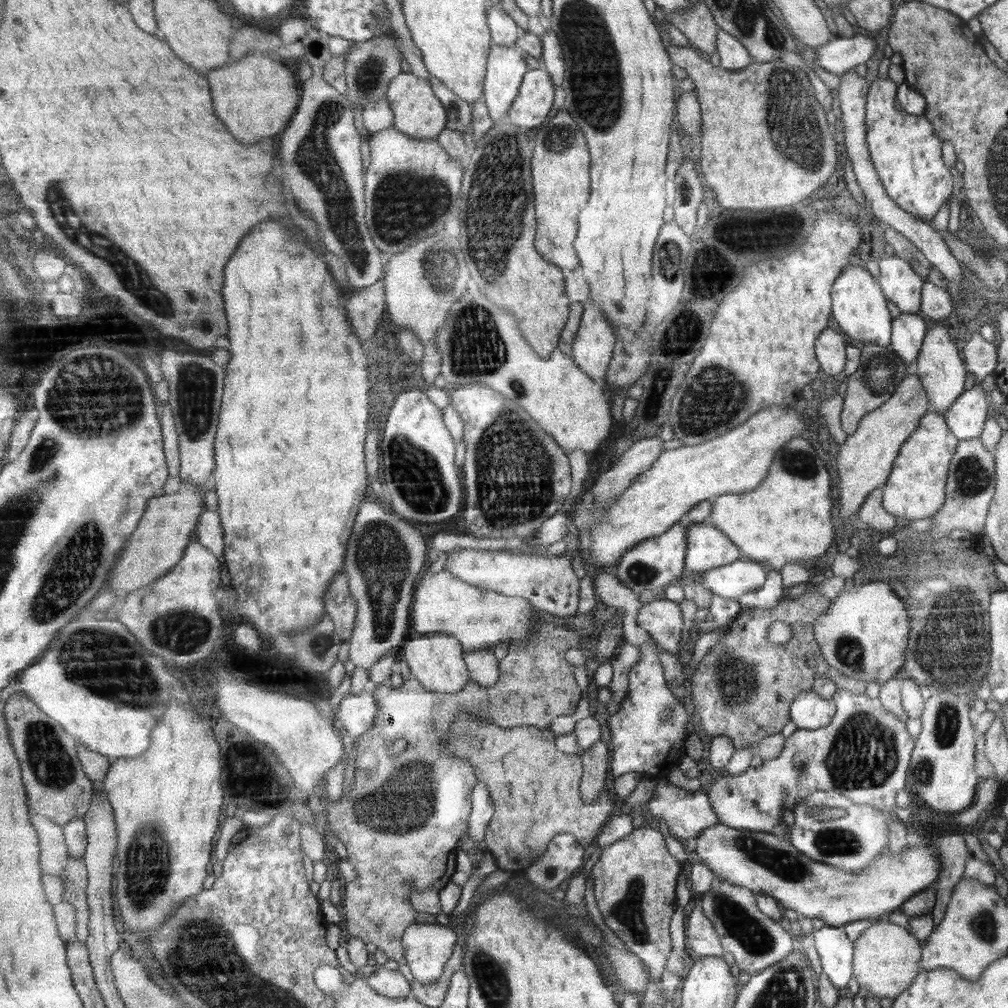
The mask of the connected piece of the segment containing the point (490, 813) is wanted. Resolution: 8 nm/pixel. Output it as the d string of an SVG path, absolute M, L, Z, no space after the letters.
M479 781L472 792L470 832L474 847L481 851L480 842L486 842L487 827L496 813L493 797L486 784Z

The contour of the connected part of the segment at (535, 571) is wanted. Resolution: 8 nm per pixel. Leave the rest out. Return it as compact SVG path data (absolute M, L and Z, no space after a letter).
M481 549L453 550L445 567L461 580L477 587L493 589L507 596L520 596L530 600L533 607L554 615L571 616L578 613L580 605L580 578L573 570L571 558L566 555L522 555L509 550L488 551Z

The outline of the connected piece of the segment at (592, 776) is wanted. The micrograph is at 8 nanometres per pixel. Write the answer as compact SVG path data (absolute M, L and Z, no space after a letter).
M596 742L592 748L581 754L584 760L584 775L580 784L581 796L585 804L595 804L604 792L609 774L609 746Z

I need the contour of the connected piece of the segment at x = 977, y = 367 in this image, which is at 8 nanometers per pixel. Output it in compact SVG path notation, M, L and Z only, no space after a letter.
M978 330L966 343L959 344L959 352L966 372L974 376L975 382L992 374L996 366L996 348L992 342L985 342Z

